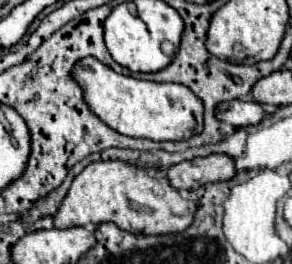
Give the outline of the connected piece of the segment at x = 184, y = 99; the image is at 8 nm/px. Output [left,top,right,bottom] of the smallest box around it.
[73,56,203,142]

